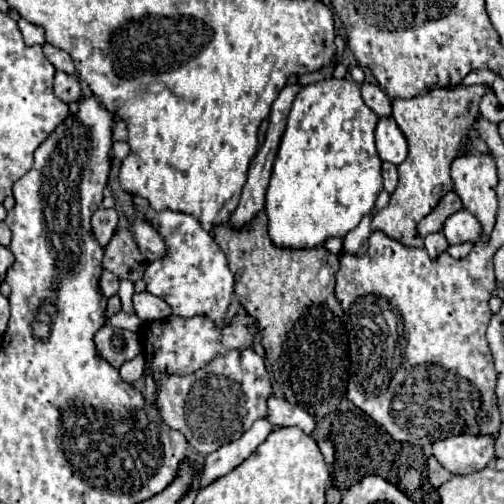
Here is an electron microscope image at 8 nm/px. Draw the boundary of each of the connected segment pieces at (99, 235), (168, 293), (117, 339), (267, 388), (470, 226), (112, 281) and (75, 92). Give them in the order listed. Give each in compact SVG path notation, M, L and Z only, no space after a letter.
M98 208L92 214L92 230L94 230L94 236L100 242L100 246L108 246L108 242L112 240L116 228L118 228L118 214L116 214L116 210Z
M132 196L134 210L148 222L152 228L164 238L166 242L166 256L158 258L148 264L144 282L146 290L158 298L162 298L170 308L174 316L180 318L194 318L194 316L206 316L212 320L218 328L226 326L226 312L230 308L232 296L234 296L234 274L228 268L226 254L220 250L220 246L212 240L210 232L206 232L200 222L184 212L174 210L162 210L156 212L150 208L148 200L140 196Z
M104 324L94 336L96 348L104 360L108 360L114 368L120 368L124 362L132 360L138 352L142 352L142 344L138 334L122 328L114 328Z
M244 348L218 354L204 368L188 376L162 372L156 390L156 406L170 428L182 432L200 456L208 456L220 446L240 438L254 424L254 420L264 418L264 400L270 394L272 386L264 360L252 348Z
M456 212L444 222L444 236L448 244L462 244L462 242L474 242L480 236L480 224L470 212Z
M104 270L102 272L102 278L100 278L100 288L102 288L102 292L104 292L106 298L118 294L118 278L112 272Z
M56 72L54 94L62 102L78 102L80 100L80 80L74 78L74 76L68 76L64 72Z

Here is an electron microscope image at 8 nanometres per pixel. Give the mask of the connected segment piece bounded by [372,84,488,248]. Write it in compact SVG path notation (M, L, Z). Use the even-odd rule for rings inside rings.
M436 86L420 98L392 102L392 118L408 140L408 158L398 166L400 180L388 206L372 216L374 230L380 230L406 246L424 246L422 238L416 236L416 224L428 216L448 192L454 190L450 166L466 152L470 138L468 130L474 130L474 124L480 118L478 106L486 92L488 86Z

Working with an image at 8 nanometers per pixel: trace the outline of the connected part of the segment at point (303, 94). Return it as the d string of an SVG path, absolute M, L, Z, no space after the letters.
M324 78L296 94L272 168L270 186L266 190L268 234L274 244L284 248L322 246L332 236L346 236L352 228L356 228L356 224L360 224L362 216L374 208L376 196L382 190L382 160L378 158L374 146L378 120L380 118L374 110L364 104L360 86L352 78Z

